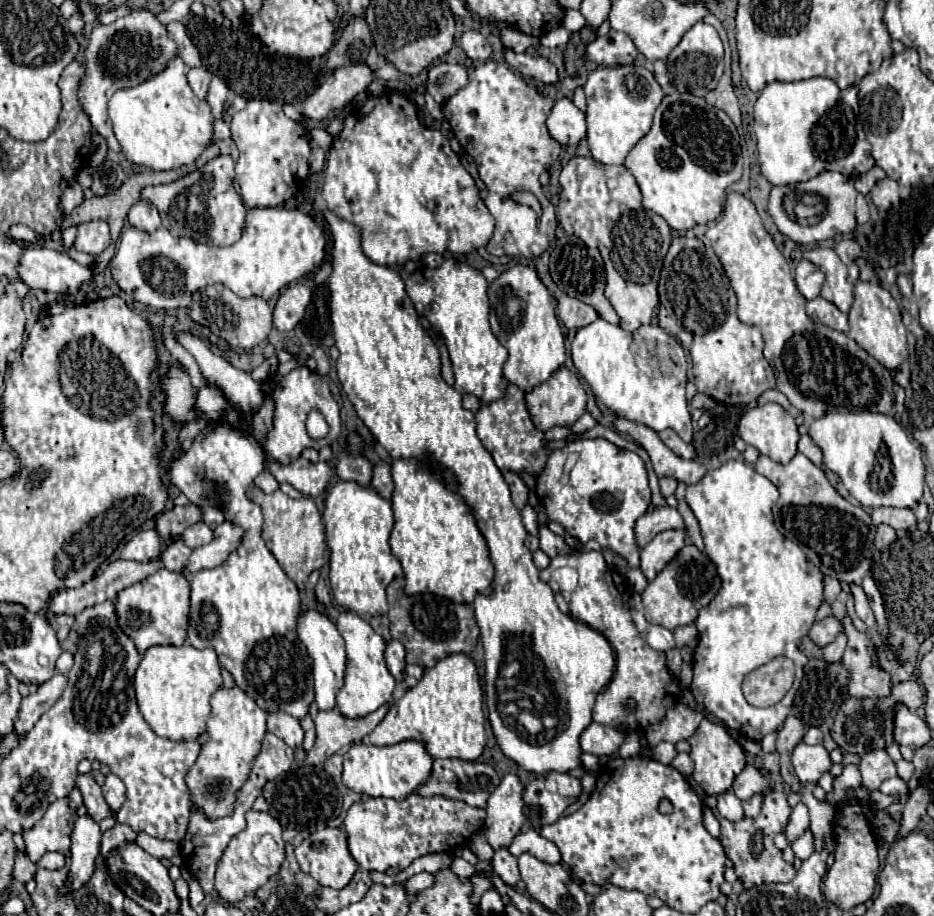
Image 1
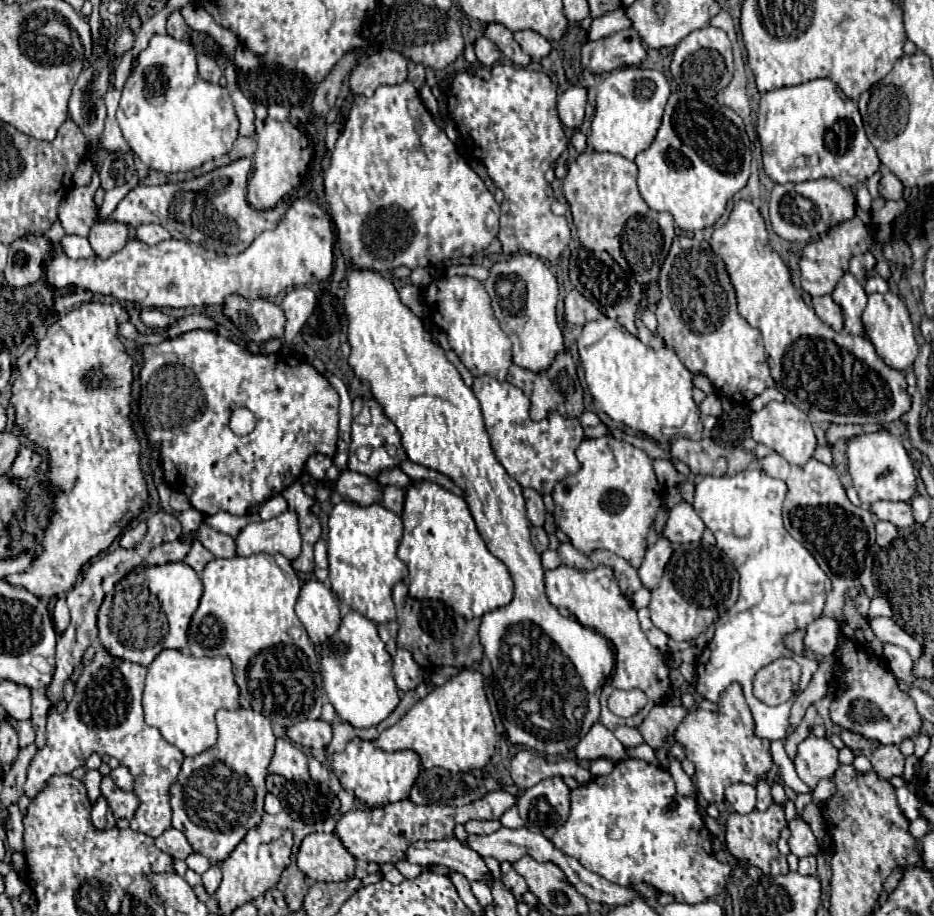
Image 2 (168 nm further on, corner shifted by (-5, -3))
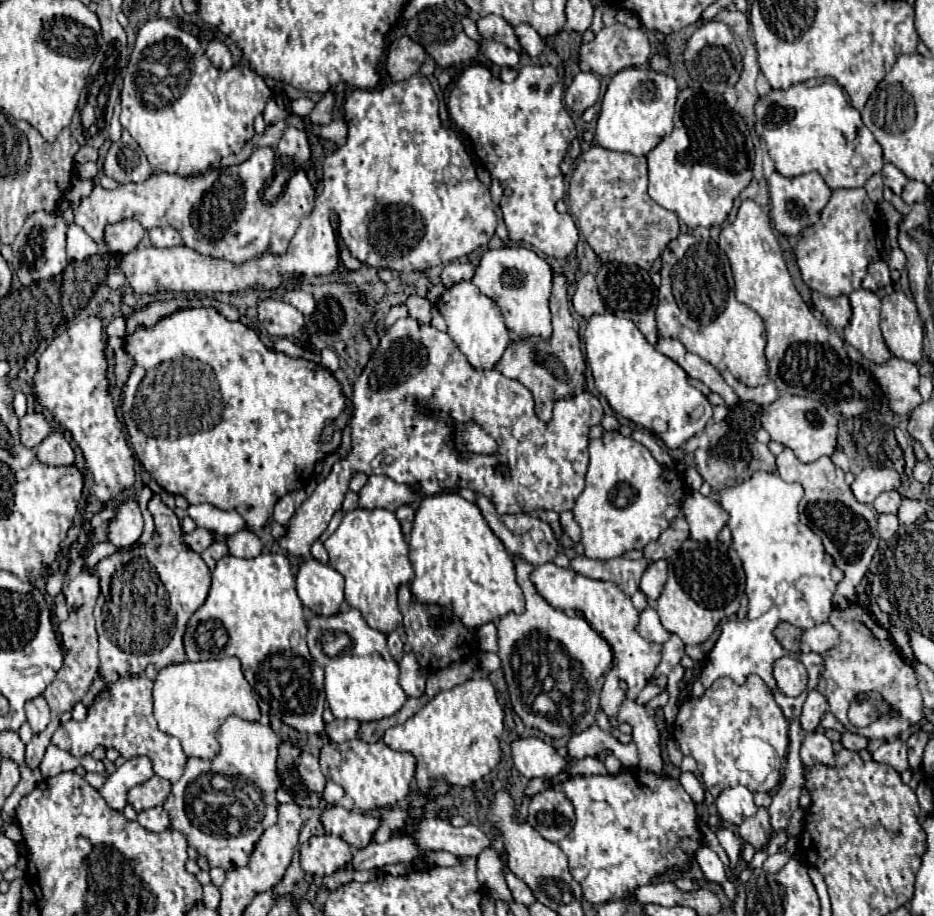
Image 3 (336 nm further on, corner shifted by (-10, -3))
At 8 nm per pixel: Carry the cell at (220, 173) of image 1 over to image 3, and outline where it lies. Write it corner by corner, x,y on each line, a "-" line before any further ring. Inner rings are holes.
256,148
246,162
212,170
206,176
182,178
160,172
152,174
146,182
122,184
116,190
104,190
96,184
92,194
74,206
74,222
82,226
98,244
104,242
102,232
106,224
136,218
146,230
156,226
172,226
180,232
186,246
206,256
224,258
232,264
242,264
262,252
284,254
288,242
300,226
300,218
314,206
314,188
310,186
306,172
296,170
284,192
274,202
266,204
260,194
274,174
274,156
274,148

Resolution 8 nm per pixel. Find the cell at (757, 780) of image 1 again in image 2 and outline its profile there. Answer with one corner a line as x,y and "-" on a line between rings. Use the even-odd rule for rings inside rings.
733,784
725,788
725,802
737,814
749,814
755,810
755,786

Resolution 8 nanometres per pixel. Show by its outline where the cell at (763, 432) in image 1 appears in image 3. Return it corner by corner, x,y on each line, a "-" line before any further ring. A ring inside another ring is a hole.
780,396
762,412
762,428
770,434
774,442
784,444
790,448
800,462
814,462
820,456
832,456
836,450
836,418
822,406
822,402
814,402
810,398
794,398
794,396

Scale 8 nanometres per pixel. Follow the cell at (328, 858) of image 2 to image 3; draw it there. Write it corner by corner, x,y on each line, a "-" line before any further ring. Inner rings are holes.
312,836
300,848
300,866
306,874
332,876
352,862
352,848
338,836

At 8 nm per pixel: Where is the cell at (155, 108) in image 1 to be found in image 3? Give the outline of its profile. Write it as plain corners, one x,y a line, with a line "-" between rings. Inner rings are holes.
156,18
146,22
138,32
136,48
132,50
132,58
126,68
120,98
122,128
128,130
130,136
140,144
150,166
156,172
194,176
206,172
220,158
238,154
242,150
242,146
254,136
254,116
264,110
272,94
266,82
248,66
240,64
228,72
214,68
206,58
202,44
192,34
180,30
170,20

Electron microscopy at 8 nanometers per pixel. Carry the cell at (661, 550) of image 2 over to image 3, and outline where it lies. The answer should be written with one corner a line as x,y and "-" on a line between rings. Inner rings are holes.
666,560
652,562
642,574
640,590
648,596
650,602
654,602
660,596
664,584
666,584

